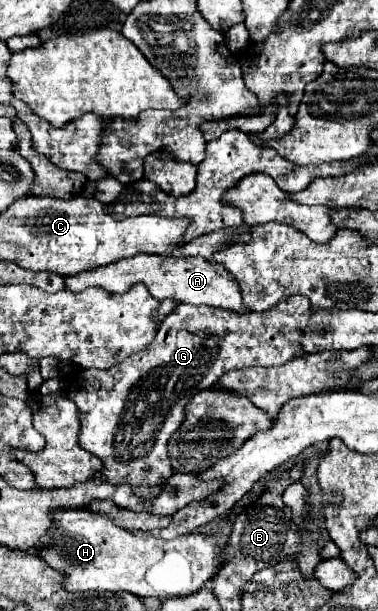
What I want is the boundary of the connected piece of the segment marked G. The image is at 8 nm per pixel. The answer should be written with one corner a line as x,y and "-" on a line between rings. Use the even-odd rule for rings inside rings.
292,297
264,313
251,311
243,315
226,309
210,309
208,305
176,305
176,309
164,317
154,341
146,349
106,371
84,369
80,381
72,387
70,399
82,413
78,441
82,449
102,459
102,479
150,485
150,481
158,481
158,477
168,477
172,473
168,441
186,419
188,401
202,389
212,387
232,369
284,365
304,355
299,341
301,326
307,321
304,315
303,322
300,321
297,313
306,313
306,309
310,309
310,305
304,297
-
262,333
266,337
258,343
257,337
262,337
-
118,429
120,453
116,441

